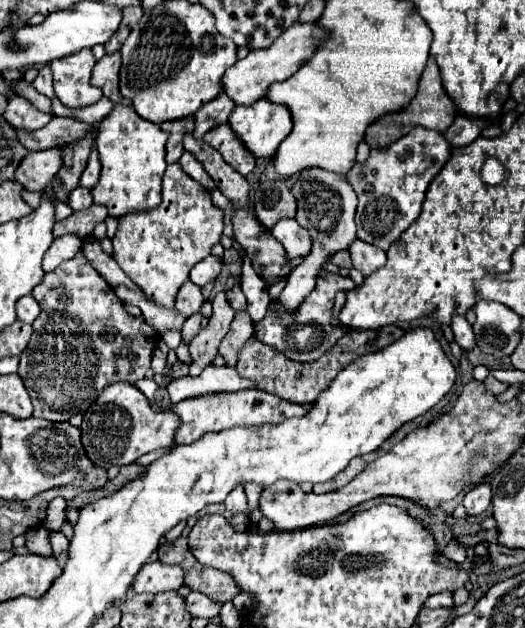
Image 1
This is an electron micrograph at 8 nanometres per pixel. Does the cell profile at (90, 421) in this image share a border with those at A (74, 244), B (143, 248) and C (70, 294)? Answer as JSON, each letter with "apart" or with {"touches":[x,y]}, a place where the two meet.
{"A":"apart","B":"apart","C":{"touches":[103,389]}}

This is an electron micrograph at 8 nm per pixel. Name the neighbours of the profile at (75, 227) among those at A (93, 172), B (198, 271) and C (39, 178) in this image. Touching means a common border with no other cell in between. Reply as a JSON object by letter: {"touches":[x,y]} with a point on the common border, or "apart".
{"A":"apart","B":"apart","C":"apart"}

